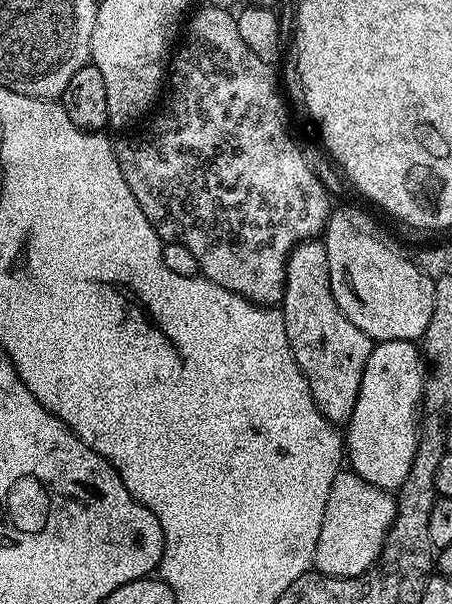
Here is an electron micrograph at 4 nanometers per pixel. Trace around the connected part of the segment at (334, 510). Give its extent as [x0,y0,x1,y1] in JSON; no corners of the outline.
[315,470,396,576]

